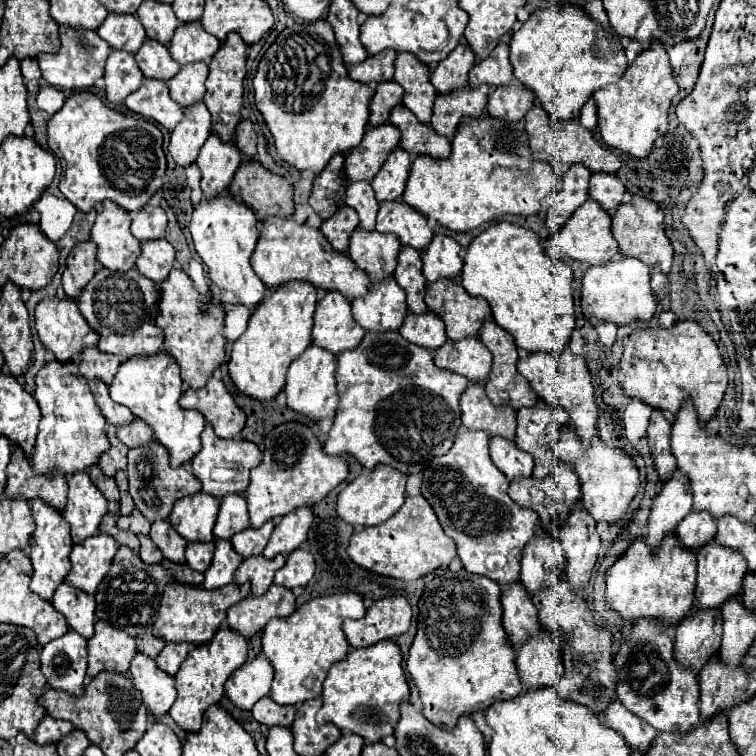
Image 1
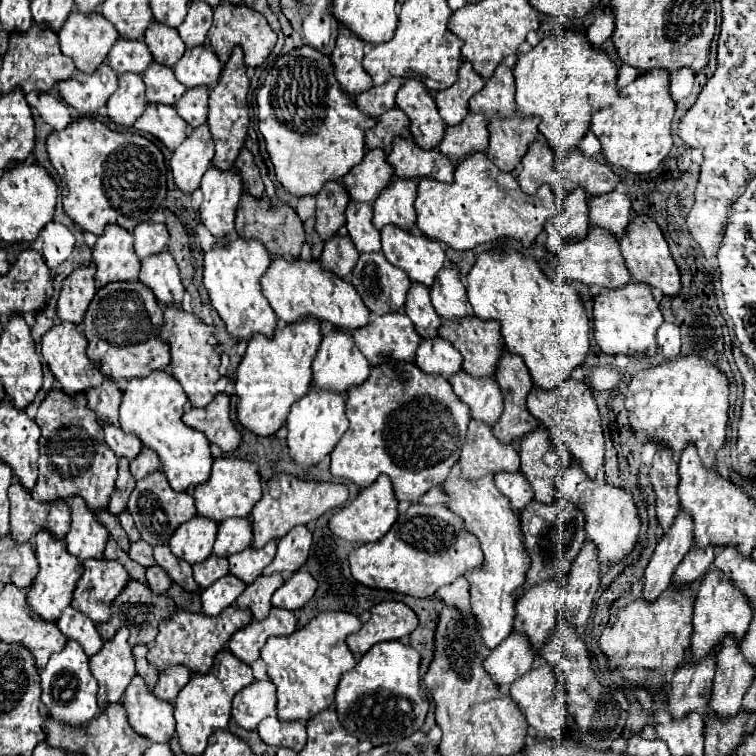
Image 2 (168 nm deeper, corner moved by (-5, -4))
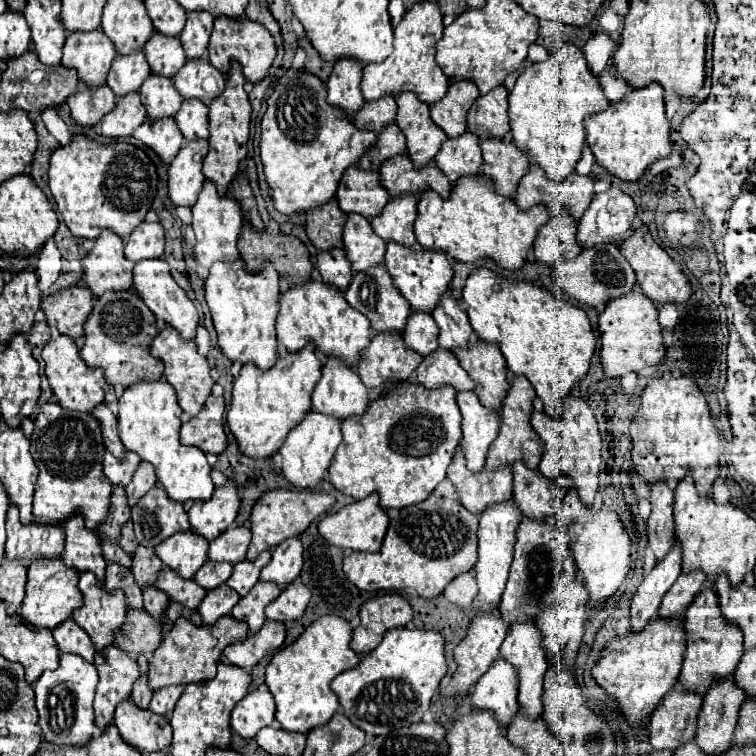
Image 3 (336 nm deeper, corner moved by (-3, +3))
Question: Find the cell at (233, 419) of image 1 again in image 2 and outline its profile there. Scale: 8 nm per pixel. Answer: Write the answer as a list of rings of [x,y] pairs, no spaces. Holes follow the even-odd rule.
[[[218,394],[206,408],[190,408],[182,422],[202,432],[208,442],[220,446],[222,452],[236,450],[242,438],[230,420],[230,400],[226,394]]]

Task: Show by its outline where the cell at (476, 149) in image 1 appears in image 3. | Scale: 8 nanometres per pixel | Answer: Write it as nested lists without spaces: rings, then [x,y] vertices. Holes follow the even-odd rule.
[[[468,175],[456,181],[448,199],[436,195],[436,191],[422,191],[418,201],[418,217],[414,223],[416,239],[426,249],[444,249],[458,261],[476,261],[492,257],[506,269],[520,269],[526,261],[526,253],[538,235],[538,229],[550,219],[546,203],[538,203],[522,211],[512,197],[504,197],[496,191],[494,181],[488,175]]]

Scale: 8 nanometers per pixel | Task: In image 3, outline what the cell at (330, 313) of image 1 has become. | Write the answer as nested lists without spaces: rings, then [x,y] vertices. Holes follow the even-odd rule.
[[[330,355],[312,393],[312,407],[316,411],[338,415],[338,419],[346,419],[362,413],[368,407],[368,401],[368,389],[356,367],[348,367],[344,359]]]

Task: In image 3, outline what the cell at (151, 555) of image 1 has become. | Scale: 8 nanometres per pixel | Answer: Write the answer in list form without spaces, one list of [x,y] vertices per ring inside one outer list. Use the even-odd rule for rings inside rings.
[[[148,587],[142,589],[144,591],[144,607],[150,615],[154,617],[162,617],[166,607],[168,607],[168,595],[164,595],[164,591],[160,591],[158,587]]]

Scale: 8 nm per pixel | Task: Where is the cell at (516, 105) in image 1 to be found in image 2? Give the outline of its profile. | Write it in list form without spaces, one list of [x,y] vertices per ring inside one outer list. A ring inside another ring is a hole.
[[[494,118],[488,122],[490,146],[486,156],[506,172],[516,172],[520,166],[520,158],[528,152],[528,146],[538,138],[538,118],[520,120],[514,118]]]

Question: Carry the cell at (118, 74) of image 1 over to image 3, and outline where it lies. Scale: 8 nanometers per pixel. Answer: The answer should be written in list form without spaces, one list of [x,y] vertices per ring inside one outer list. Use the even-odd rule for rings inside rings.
[[[138,91],[118,97],[116,107],[100,121],[100,133],[106,137],[128,137],[146,119]]]

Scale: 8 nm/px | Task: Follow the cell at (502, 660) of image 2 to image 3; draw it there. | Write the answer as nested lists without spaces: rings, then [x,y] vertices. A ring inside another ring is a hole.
[[[498,657],[496,663],[478,679],[472,705],[482,709],[492,709],[496,719],[508,727],[508,719],[512,719],[512,711],[518,707],[518,671],[504,657]]]

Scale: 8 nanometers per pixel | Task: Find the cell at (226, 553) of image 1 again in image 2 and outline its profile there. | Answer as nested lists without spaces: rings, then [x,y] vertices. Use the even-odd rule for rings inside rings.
[[[224,576],[222,580],[214,582],[210,588],[202,590],[200,600],[202,600],[202,612],[206,616],[216,616],[220,614],[224,608],[234,606],[236,598],[244,592],[244,584],[238,578],[232,576]]]

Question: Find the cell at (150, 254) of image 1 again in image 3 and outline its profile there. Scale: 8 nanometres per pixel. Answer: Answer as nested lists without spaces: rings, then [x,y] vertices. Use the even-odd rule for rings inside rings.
[[[160,257],[160,259],[142,259],[140,263],[136,263],[134,267],[134,287],[140,293],[140,297],[144,299],[144,303],[148,305],[148,309],[156,315],[158,321],[174,327],[180,331],[180,335],[184,333],[184,339],[192,339],[196,335],[196,327],[198,327],[198,311],[194,307],[194,303],[188,299],[188,295],[184,293],[184,289],[174,281],[174,277],[170,275],[168,263]]]

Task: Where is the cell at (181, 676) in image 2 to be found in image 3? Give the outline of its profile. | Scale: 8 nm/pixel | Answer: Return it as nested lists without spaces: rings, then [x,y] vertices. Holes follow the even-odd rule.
[[[168,685],[168,687],[156,689],[150,701],[150,709],[160,715],[168,715],[174,709],[176,701],[180,699],[182,691],[184,691],[184,685]]]

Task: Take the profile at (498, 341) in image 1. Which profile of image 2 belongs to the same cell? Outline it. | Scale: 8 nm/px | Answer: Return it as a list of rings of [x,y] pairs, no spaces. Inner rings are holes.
[[[504,352],[504,356],[498,362],[496,382],[498,382],[498,386],[502,390],[502,396],[504,396],[504,412],[502,412],[502,416],[496,422],[496,426],[494,426],[492,432],[498,438],[498,442],[512,444],[512,442],[524,438],[526,434],[530,434],[530,432],[534,432],[538,428],[538,420],[526,408],[526,398],[528,398],[528,394],[532,390],[532,378],[530,378],[530,372],[524,366],[524,362],[522,362],[520,356],[510,354],[510,352]]]

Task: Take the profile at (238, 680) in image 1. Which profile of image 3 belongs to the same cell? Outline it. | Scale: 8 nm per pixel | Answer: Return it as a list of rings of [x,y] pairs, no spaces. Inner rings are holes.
[[[264,685],[250,691],[232,709],[230,725],[244,739],[254,737],[262,727],[272,723],[274,723],[274,697]]]

